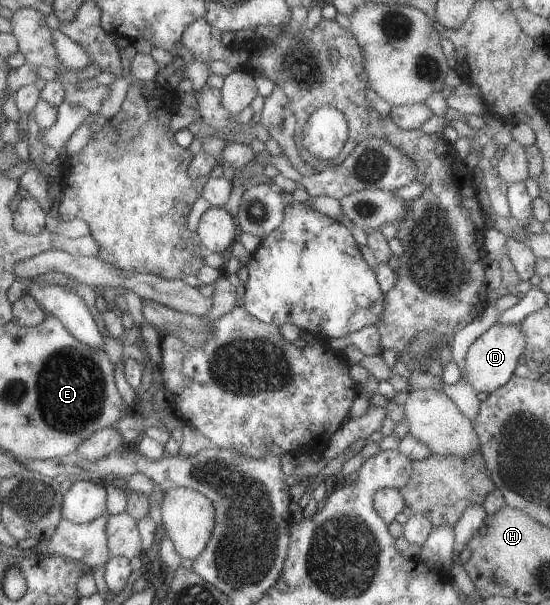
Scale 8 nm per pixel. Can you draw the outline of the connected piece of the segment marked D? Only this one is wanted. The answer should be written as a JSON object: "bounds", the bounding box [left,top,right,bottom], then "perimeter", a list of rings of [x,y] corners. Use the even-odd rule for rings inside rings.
{"bounds":[462,324,524,396],"perimeter":[[[495,324],[470,343],[466,355],[464,355],[462,381],[466,381],[466,385],[470,385],[470,388],[478,395],[485,396],[493,393],[513,375],[514,369],[518,365],[518,357],[523,354],[524,345],[524,337],[518,329],[518,324]]]}

